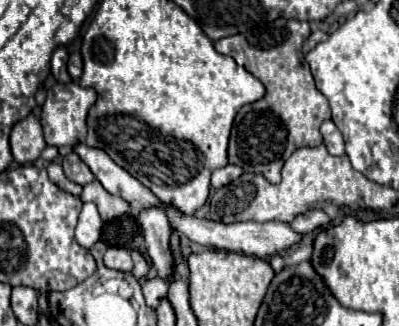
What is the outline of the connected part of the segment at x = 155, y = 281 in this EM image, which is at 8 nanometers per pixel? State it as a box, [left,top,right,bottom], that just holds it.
[143,278,167,308]

